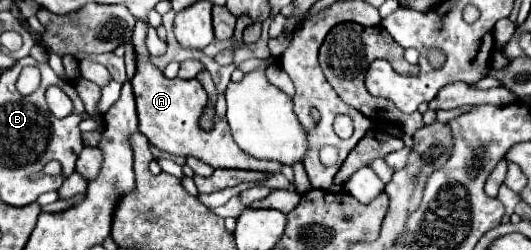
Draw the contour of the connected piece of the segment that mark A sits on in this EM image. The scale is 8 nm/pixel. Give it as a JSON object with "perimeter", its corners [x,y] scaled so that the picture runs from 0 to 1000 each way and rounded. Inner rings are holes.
{"perimeter":[[[260,84],[249,148],[256,228],[260,228],[260,276],[249,316],[249,356],[256,388],[256,436],[260,436],[260,524],[271,532],[286,580],[294,580],[301,604],[313,604],[320,620],[369,628],[403,676],[411,668],[414,676],[478,676],[478,684],[527,692],[531,660],[524,644],[478,636],[475,620],[460,612],[441,572],[426,476],[403,460],[399,516],[384,524],[377,508],[377,468],[384,460],[384,436],[392,420],[392,380],[384,348],[373,332],[373,316],[358,316],[358,324],[313,316],[309,292],[282,252],[271,156],[275,156],[275,100]]]}

